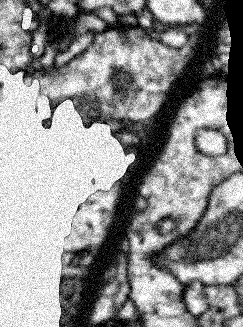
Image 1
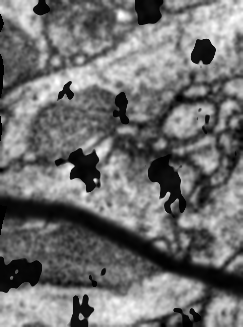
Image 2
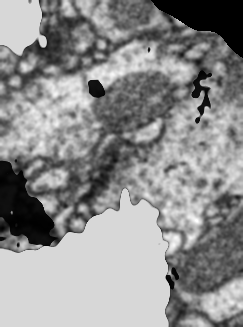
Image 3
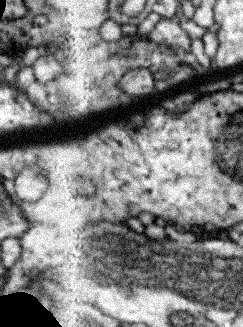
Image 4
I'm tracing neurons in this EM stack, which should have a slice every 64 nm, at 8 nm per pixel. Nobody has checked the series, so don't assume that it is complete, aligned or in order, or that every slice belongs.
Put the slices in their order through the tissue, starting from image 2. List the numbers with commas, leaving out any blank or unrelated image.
2, 3, 1, 4

